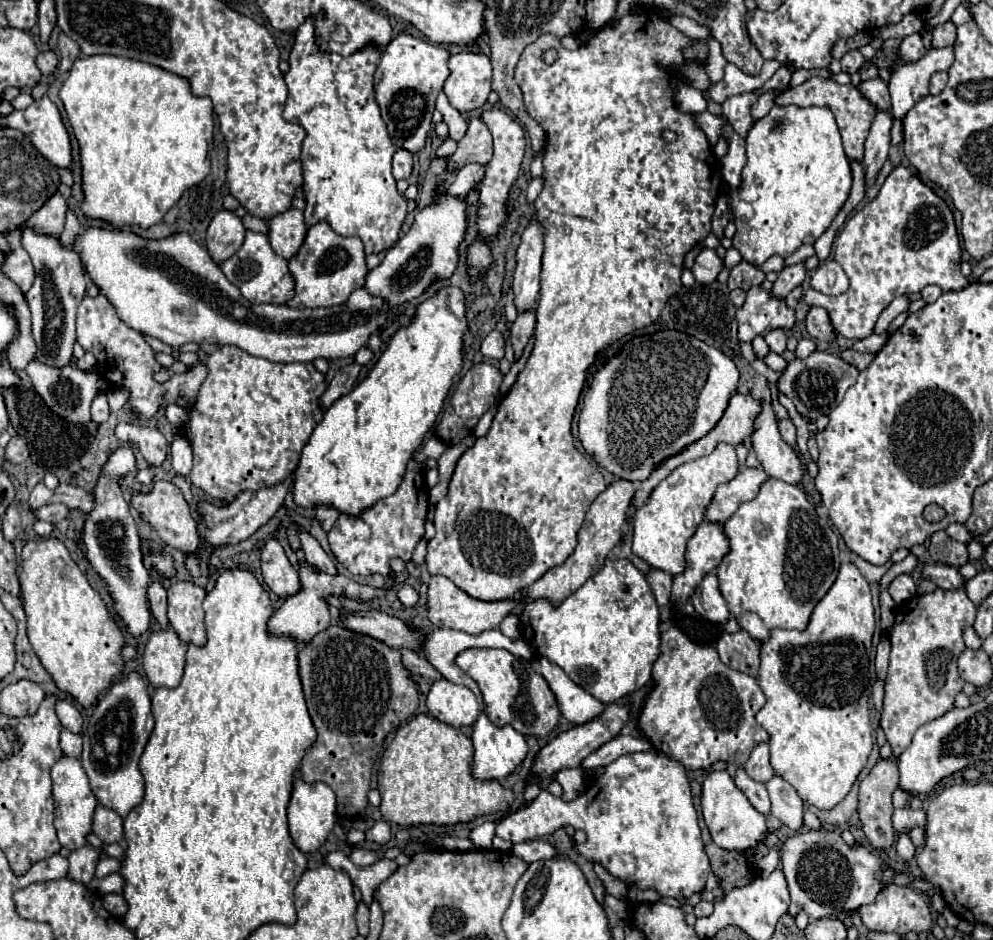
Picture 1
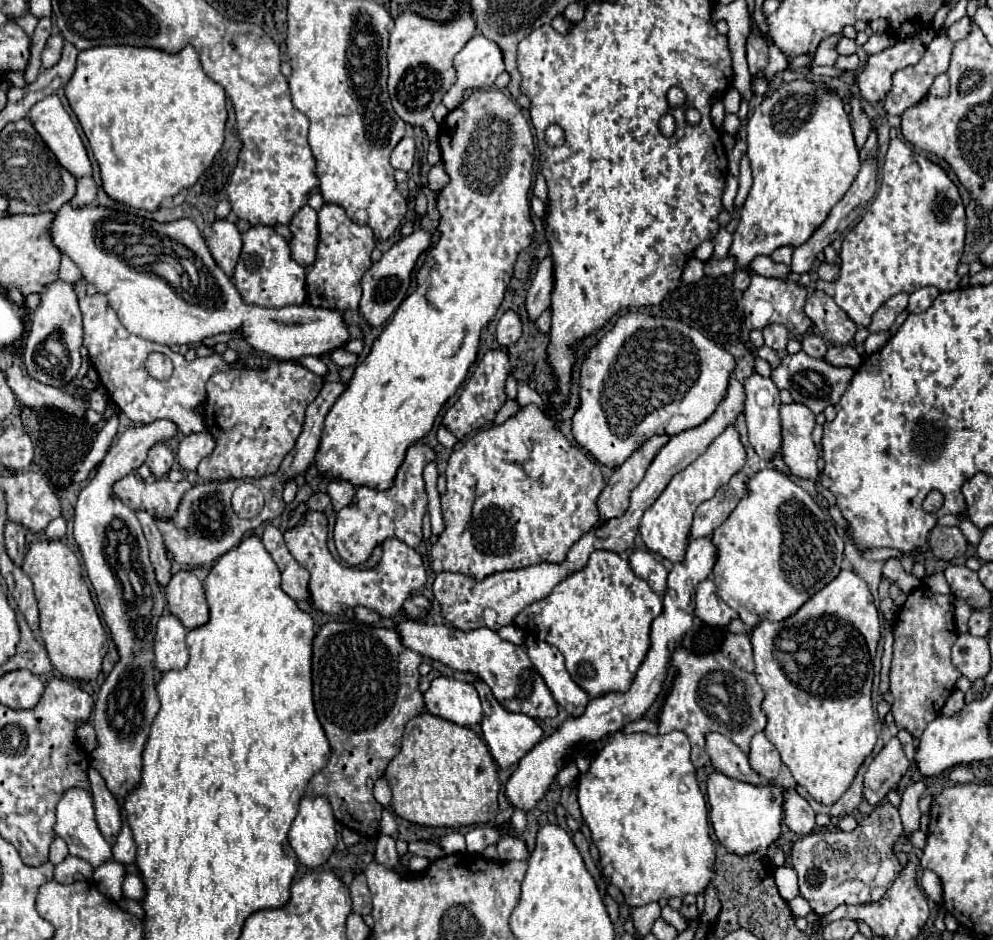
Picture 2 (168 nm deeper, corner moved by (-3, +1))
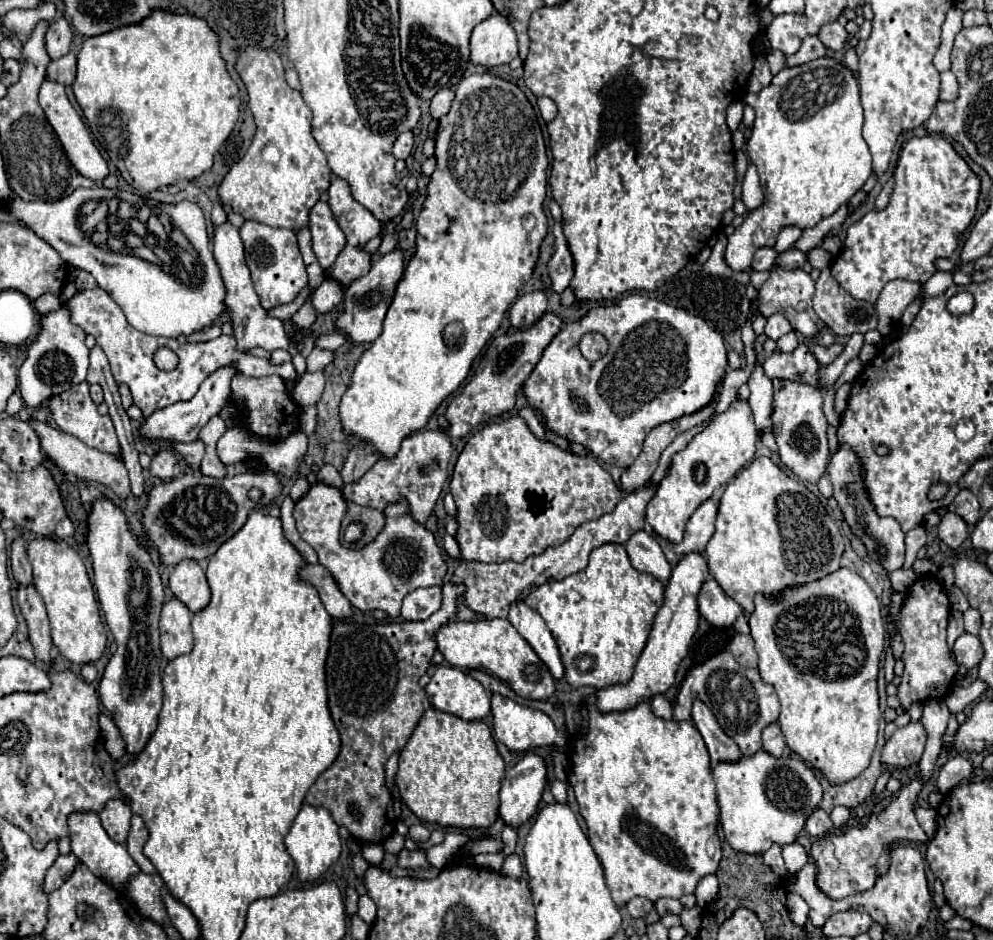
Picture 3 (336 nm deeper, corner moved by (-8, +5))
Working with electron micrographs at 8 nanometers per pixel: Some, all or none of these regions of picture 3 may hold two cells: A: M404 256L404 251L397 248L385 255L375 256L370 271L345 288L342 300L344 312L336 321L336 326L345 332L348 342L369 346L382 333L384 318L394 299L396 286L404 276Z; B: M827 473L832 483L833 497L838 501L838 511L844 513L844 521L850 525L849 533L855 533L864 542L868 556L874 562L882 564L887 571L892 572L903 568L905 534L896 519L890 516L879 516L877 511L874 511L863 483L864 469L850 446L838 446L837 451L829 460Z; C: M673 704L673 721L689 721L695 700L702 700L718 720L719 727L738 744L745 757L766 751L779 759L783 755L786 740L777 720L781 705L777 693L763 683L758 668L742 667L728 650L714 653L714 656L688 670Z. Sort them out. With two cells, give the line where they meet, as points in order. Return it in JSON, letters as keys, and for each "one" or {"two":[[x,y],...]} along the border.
{"A":"one","B":"one","C":{"two":[[776,722],[770,722],[761,731],[762,749]]}}

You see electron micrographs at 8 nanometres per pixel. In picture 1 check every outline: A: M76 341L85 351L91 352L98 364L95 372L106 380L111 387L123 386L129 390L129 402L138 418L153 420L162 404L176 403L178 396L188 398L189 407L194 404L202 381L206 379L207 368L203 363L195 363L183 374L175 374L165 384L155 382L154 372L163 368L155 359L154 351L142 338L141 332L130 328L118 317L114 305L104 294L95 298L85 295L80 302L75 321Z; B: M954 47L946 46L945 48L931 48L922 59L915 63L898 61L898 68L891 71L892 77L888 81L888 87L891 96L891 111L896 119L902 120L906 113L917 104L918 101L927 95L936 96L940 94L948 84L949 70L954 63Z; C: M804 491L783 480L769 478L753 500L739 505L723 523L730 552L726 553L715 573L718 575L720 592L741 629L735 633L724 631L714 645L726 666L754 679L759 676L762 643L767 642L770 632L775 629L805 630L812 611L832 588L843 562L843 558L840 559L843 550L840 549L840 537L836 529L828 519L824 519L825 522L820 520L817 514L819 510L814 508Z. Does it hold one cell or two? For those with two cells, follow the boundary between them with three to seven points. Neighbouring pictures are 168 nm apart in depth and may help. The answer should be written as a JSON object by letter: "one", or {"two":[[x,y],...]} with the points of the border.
{"A":"one","B":{"two":[[946,71],[936,71],[929,78],[929,94]]},"C":{"two":[[740,629],[745,629],[761,643]]}}

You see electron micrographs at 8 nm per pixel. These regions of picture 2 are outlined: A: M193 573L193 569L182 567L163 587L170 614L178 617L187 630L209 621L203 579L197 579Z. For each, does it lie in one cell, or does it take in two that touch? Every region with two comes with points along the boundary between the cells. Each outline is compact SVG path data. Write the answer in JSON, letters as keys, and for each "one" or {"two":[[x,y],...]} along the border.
{"A":"one"}

